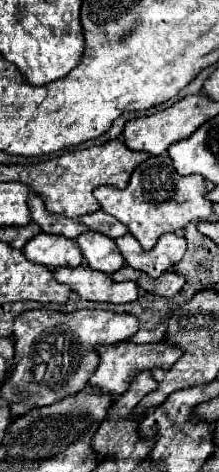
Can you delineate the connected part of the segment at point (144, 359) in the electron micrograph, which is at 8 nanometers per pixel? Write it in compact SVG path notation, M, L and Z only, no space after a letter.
M119 342L119 344L109 344L109 346L99 346L97 350L99 354L99 366L93 372L93 376L89 378L91 386L99 386L101 392L109 394L109 396L119 396L127 390L127 386L131 384L131 380L141 374L143 370L153 370L153 368L161 368L161 370L169 370L169 366L183 354L179 348L167 344L167 342L159 342L159 344L133 344L133 342Z

